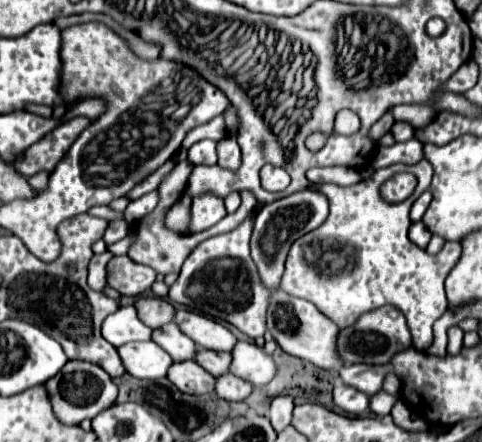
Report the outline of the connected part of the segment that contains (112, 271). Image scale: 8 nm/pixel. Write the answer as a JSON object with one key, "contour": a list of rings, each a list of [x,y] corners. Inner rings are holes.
{"contour":[[[114,256],[108,262],[108,286],[122,296],[140,296],[156,280],[156,272],[150,266],[136,264],[128,256]]]}

